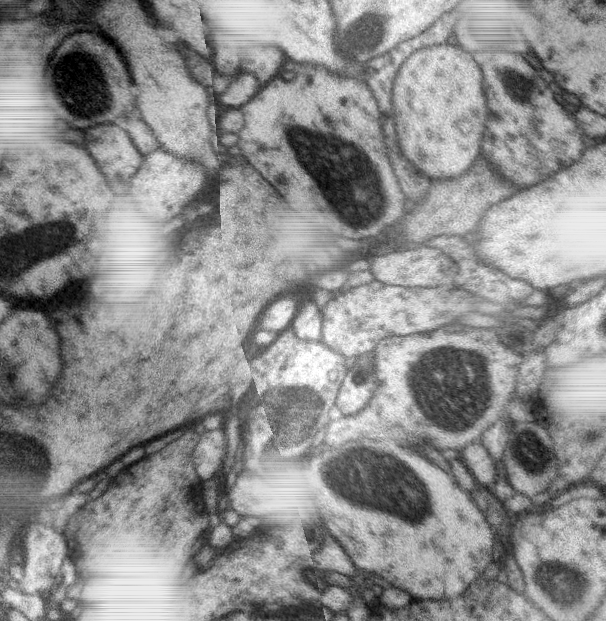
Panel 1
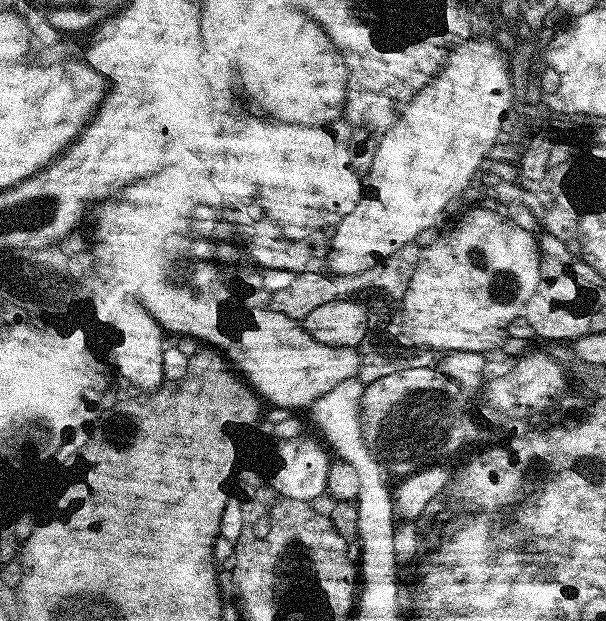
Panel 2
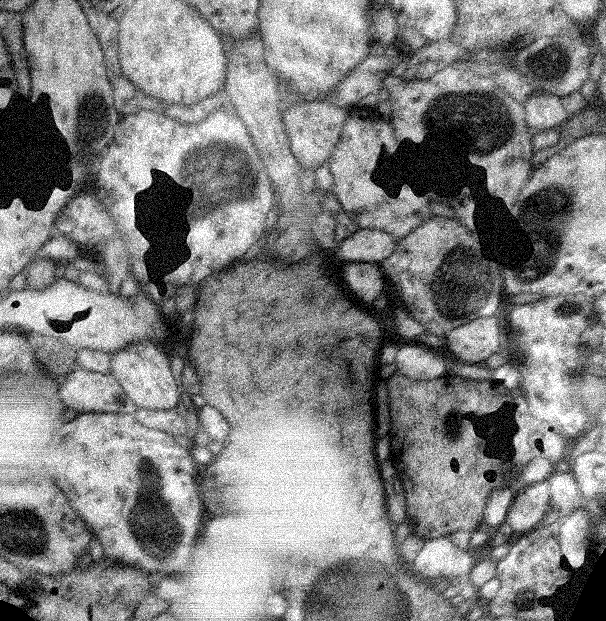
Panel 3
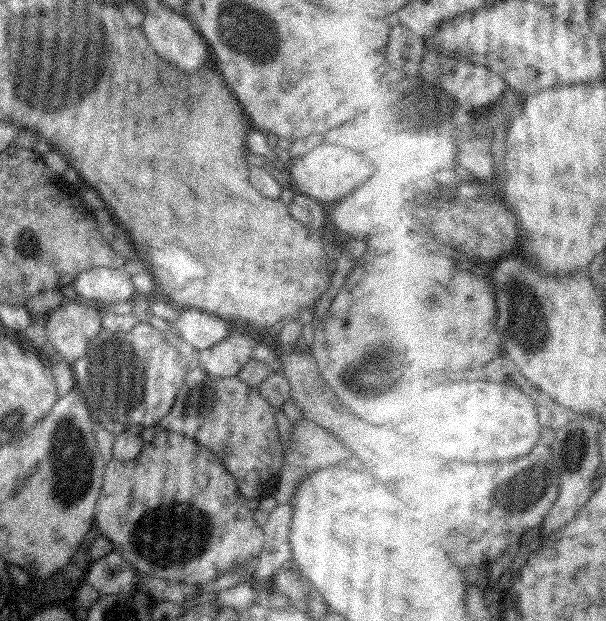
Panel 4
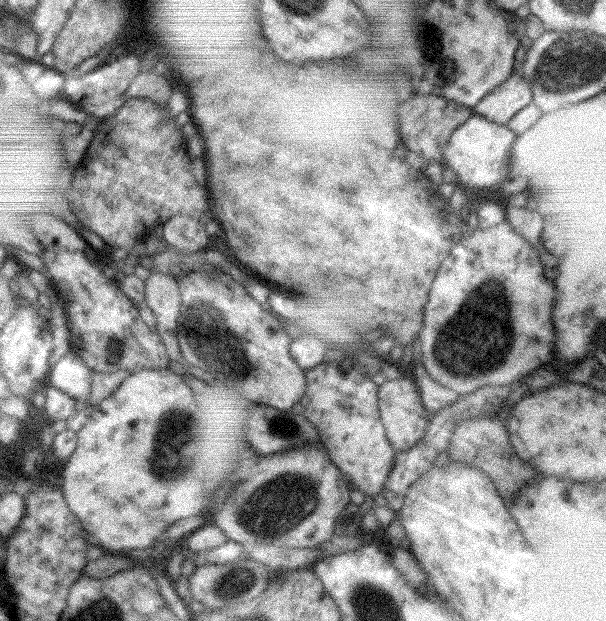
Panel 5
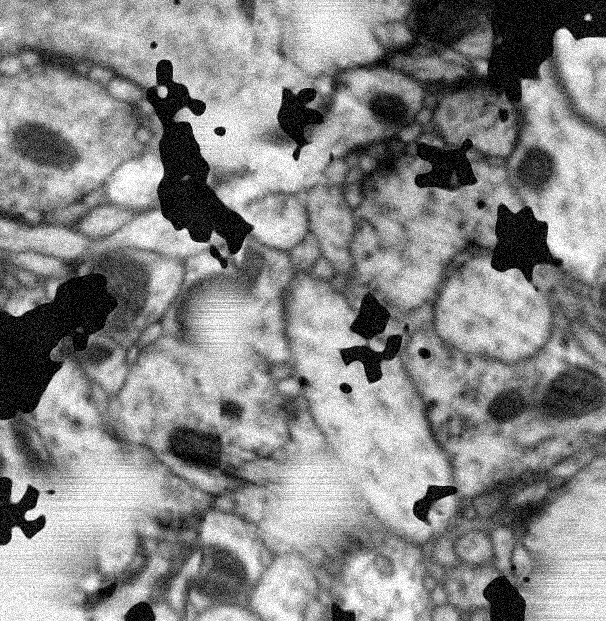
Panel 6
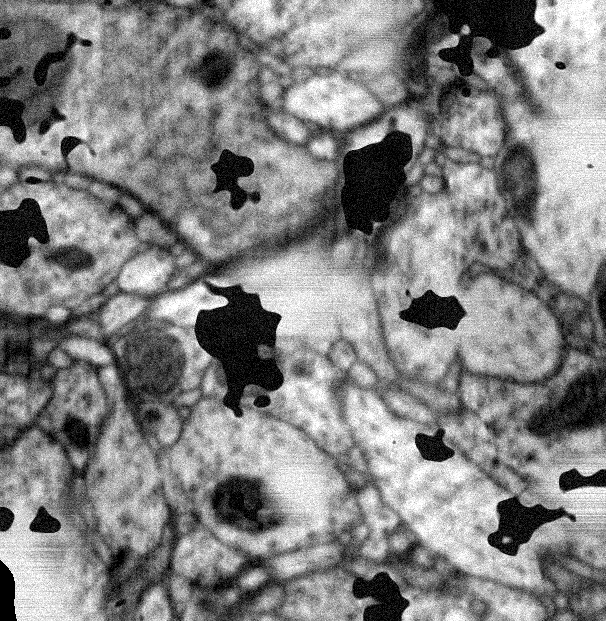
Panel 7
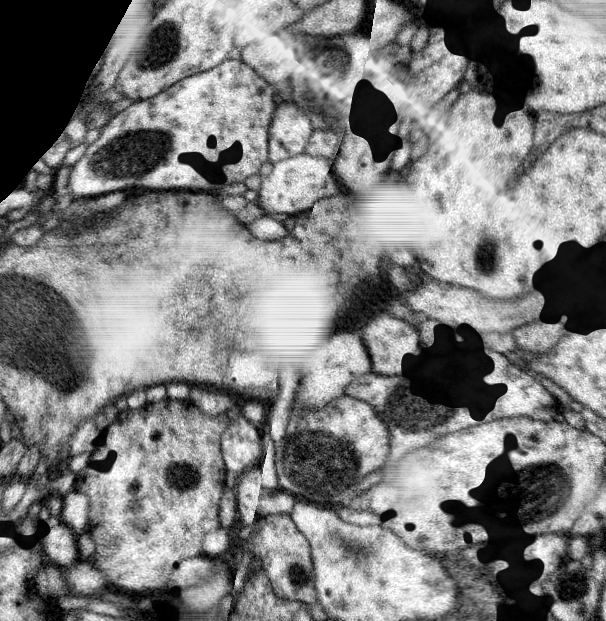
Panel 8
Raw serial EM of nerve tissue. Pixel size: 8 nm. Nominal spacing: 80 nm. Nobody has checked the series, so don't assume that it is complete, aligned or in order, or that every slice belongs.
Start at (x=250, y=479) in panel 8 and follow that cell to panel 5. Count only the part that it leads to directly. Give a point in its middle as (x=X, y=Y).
(x=162, y=295)

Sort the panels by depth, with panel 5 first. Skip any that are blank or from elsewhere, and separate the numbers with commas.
5, 1, 3, 4, 8, 7, 6, 2

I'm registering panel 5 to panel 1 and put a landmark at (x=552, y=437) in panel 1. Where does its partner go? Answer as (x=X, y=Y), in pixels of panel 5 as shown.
(x=250, y=603)

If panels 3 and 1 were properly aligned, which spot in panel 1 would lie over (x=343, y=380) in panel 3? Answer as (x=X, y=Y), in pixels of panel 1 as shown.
(x=193, y=390)

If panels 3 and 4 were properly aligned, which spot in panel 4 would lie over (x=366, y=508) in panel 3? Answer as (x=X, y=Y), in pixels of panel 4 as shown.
(x=86, y=151)

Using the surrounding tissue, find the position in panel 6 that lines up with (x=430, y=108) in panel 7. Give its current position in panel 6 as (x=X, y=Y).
(x=444, y=67)

